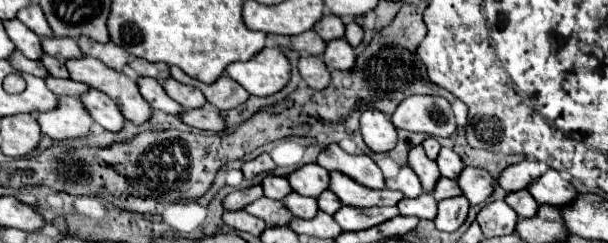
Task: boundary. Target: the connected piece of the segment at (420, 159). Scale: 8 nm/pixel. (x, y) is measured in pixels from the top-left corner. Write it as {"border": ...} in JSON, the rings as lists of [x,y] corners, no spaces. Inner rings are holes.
{"border":[[[413,147],[411,153],[409,153],[409,167],[417,173],[425,193],[431,193],[435,189],[435,183],[439,181],[441,173],[439,173],[439,167],[435,165],[435,161],[431,161],[425,153],[423,153],[423,147]]]}

